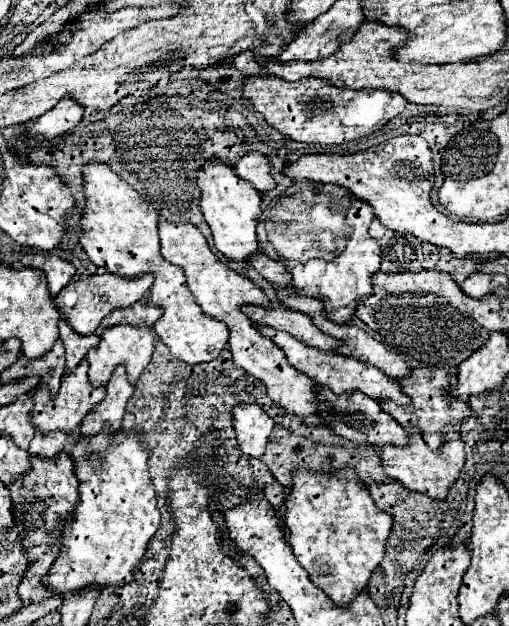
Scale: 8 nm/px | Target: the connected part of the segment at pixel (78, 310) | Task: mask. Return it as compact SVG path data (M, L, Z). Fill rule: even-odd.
M110 272L106 274L94 274L86 280L76 280L70 282L56 298L54 304L58 306L60 314L70 322L70 326L78 332L78 334L94 334L96 328L100 326L102 318L106 318L106 314L110 314L116 308L122 306L130 306L132 302L144 298L150 292L150 286L154 284L154 276L152 274L142 274L142 278L122 278L122 276L114 276Z

